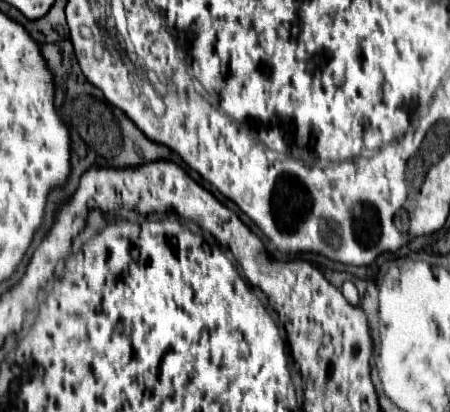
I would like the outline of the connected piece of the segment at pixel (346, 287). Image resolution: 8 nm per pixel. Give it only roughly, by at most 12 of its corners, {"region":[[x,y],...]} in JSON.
{"region":[[352,282],[342,284],[344,298],[352,304],[358,306],[358,290]]}

